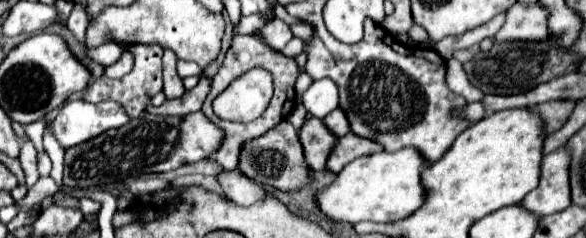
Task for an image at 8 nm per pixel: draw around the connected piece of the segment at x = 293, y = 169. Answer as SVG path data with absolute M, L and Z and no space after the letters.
M287 120L277 124L265 136L255 138L247 144L247 148L241 152L239 170L245 176L253 178L257 184L273 186L281 192L295 192L295 190L299 190L311 182L309 166L307 166L305 156L303 156L303 146L299 142L299 134Z

